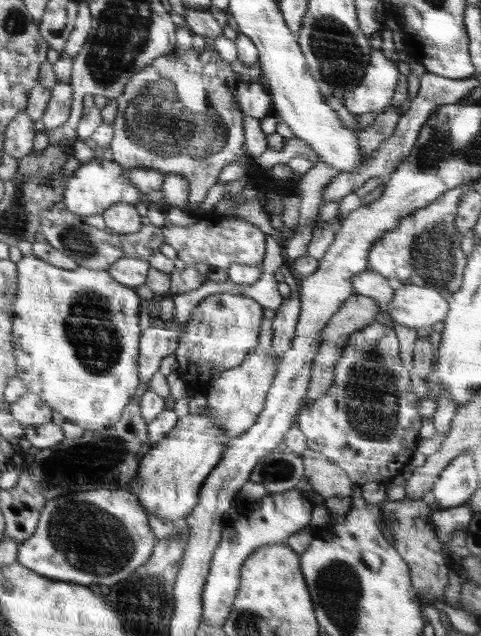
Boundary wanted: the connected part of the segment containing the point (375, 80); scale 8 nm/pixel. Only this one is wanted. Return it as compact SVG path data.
M372 49L363 82L341 96L344 108L352 114L381 113L390 103L399 81L397 64L380 50Z

